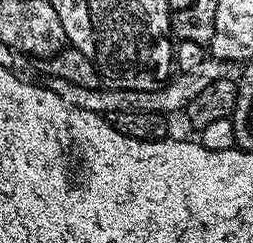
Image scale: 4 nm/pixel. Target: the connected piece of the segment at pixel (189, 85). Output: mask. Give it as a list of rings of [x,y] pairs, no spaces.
[[[209,57],[206,58],[205,62],[196,65],[195,69],[174,74],[169,82],[158,91],[118,91],[116,89],[102,89],[101,87],[83,89],[81,85],[71,85],[71,81],[56,77],[50,78],[47,86],[59,98],[67,101],[67,105],[93,111],[102,117],[112,116],[112,111],[177,111],[177,113],[181,113],[184,112],[188,103],[195,101],[197,94],[203,93],[203,89],[207,89],[207,85],[211,85],[211,81],[226,78],[227,71],[225,70],[227,67],[222,60]]]

